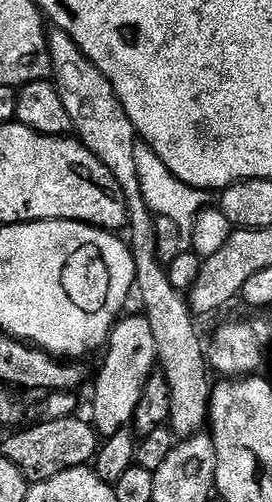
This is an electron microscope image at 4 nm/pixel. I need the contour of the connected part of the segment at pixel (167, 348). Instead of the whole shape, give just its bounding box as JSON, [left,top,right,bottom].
[48,28,212,438]

